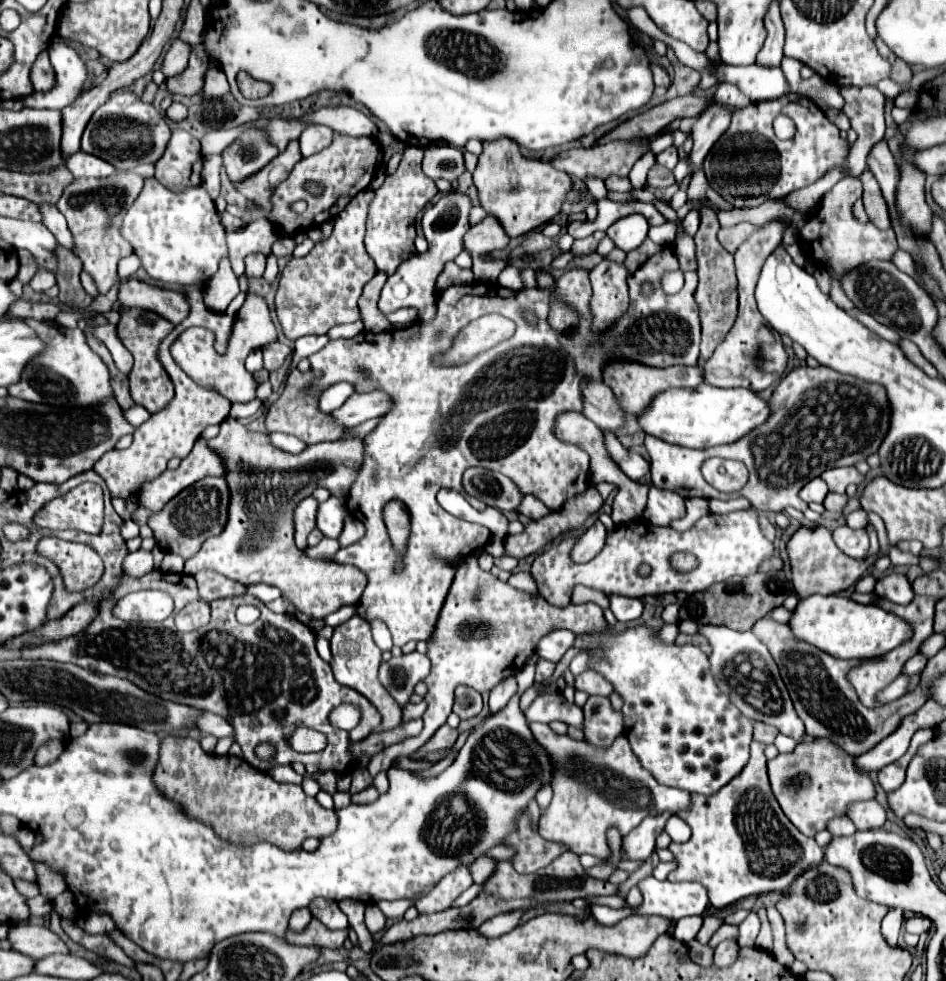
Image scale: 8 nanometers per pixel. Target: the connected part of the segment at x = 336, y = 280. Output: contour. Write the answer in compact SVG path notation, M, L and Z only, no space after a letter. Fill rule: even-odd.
M360 191L334 219L332 237L318 243L306 257L292 257L280 277L280 287L274 299L276 317L282 325L282 333L296 341L304 335L324 335L330 327L340 323L354 323L360 319L358 297L362 287L376 275L374 261L364 249L364 223L368 205L374 199L374 191Z

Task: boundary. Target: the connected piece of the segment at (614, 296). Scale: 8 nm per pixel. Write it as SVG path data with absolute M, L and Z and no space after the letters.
M600 261L590 271L592 297L590 297L590 313L592 313L592 331L606 331L618 321L630 305L628 287L626 287L626 267L624 263Z

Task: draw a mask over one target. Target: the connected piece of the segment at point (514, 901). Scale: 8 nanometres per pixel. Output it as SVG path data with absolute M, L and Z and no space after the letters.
M564 853L558 859L554 859L554 863L550 863L548 867L544 867L542 871L530 873L530 875L520 875L514 871L514 867L510 865L510 861L500 861L496 867L496 873L484 883L484 891L472 899L468 905L464 907L448 907L444 911L436 911L430 915L418 915L412 921L398 921L394 923L388 931L384 931L384 937L380 939L380 945L386 943L396 943L396 941L406 941L412 939L414 935L434 935L440 931L448 931L448 929L478 929L484 921L488 921L490 917L496 917L500 913L508 913L514 909L522 909L522 907L532 907L538 903L548 903L548 901L574 901L578 897L590 897L590 895L614 895L618 891L616 885L608 883L608 881L596 881L584 875L584 869L578 861L576 853Z

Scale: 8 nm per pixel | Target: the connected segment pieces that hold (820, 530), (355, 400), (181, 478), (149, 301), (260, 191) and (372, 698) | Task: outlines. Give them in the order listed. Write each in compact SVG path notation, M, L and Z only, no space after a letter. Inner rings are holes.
M822 525L800 527L798 531L794 531L794 535L786 543L786 553L790 559L792 585L794 585L794 593L798 599L810 597L814 593L820 593L820 595L842 593L842 591L850 589L874 563L874 557L868 557L866 561L858 561L858 559L850 559L848 555L844 555L834 545L832 531ZM804 589L806 589L806 595L804 595Z
M372 391L372 393L354 393L346 399L346 403L340 409L334 409L330 413L332 421L342 425L344 429L356 427L368 419L380 417L382 413L386 413L390 409L390 397L380 395L380 391Z
M198 439L190 455L180 463L176 471L164 471L158 479L146 483L140 489L142 505L152 509L154 513L160 511L174 495L178 495L182 489L190 487L198 479L204 479L208 475L222 475L222 461L214 455L214 451L208 449L204 439Z
M136 277L120 283L118 301L128 307L142 307L154 311L164 319L172 321L174 325L178 325L188 315L188 303L182 293L142 283Z
M290 141L288 147L276 159L272 159L266 167L262 167L262 171L258 171L242 181L232 181L232 185L246 199L266 199L266 195L270 195L270 191L282 179L286 179L286 175L290 175L292 167L300 159L302 159L302 155L300 155L298 141Z
M354 615L352 619L348 619L340 627L336 627L334 635L330 639L330 647L332 647L332 663L330 665L332 665L332 671L334 671L334 677L338 679L338 683L362 693L382 715L382 725L376 729L376 733L398 727L402 709L394 699L390 699L388 691L378 683L378 665L382 661L382 651L378 649L378 645L372 639L368 621L364 621L360 615Z

